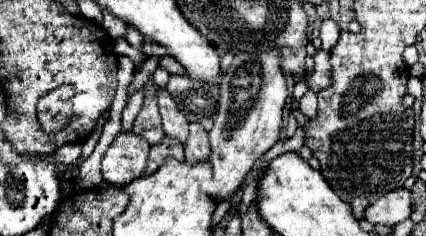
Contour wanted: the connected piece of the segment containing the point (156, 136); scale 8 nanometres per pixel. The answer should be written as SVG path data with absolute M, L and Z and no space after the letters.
M152 77L146 81L144 91L146 91L146 99L144 99L140 113L134 119L132 131L136 135L144 137L150 145L156 145L164 137L164 129L160 123L160 113L158 113L158 105L156 105L156 87L154 87Z

